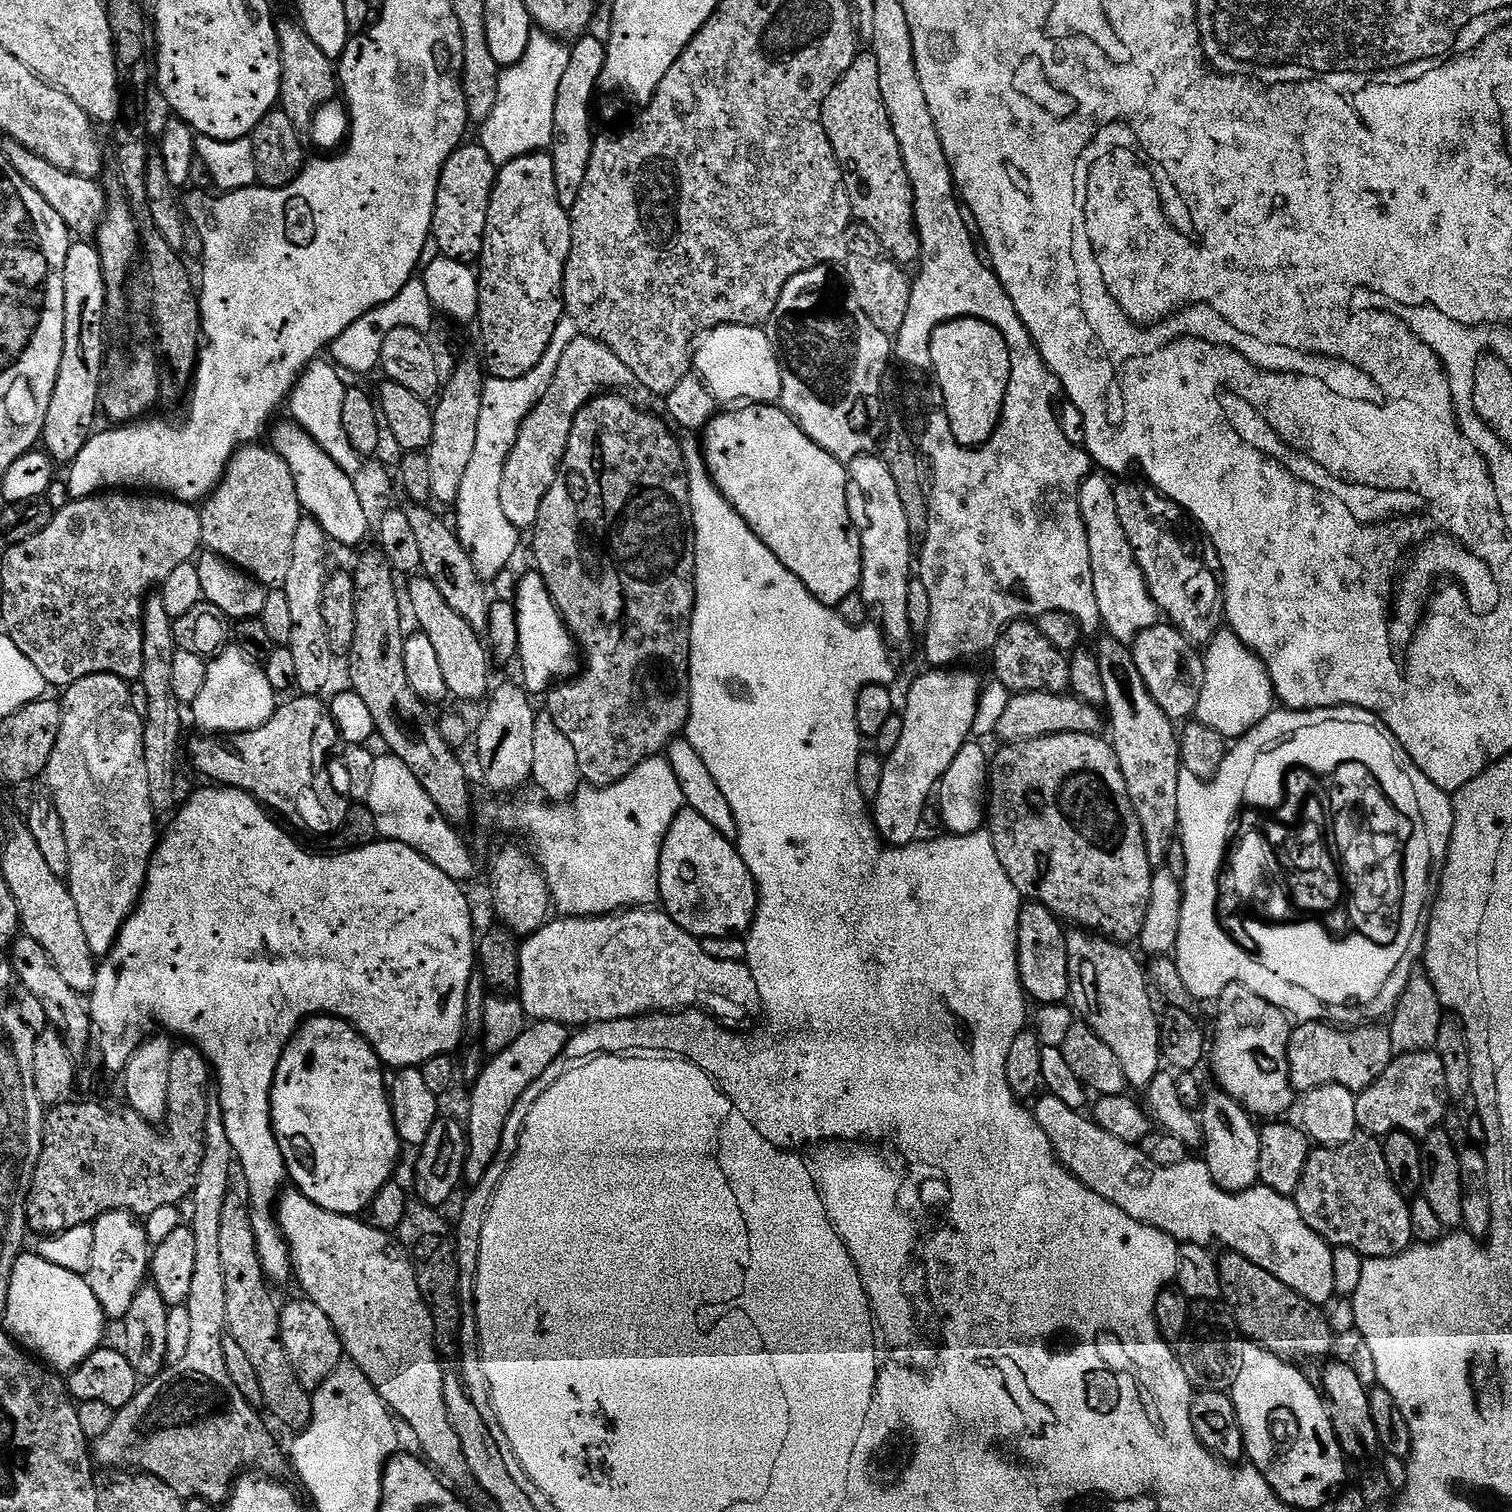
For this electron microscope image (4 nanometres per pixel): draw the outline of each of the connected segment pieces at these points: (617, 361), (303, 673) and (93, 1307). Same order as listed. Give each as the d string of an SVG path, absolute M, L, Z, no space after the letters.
M578 334L574 338L574 342L570 342L570 346L566 346L566 354L562 354L562 362L558 362L558 370L554 374L546 394L532 407L528 417L522 422L512 453L506 458L506 468L502 470L502 490L500 491L502 510L505 512L506 518L510 518L510 522L515 528L528 530L535 525L538 510L542 510L542 498L546 498L550 486L554 486L554 478L560 472L560 463L564 461L574 418L587 406L588 401L601 391L600 384L625 384L628 387L626 389L628 399L637 406L647 405L644 403L650 400L649 392L641 386L638 378L634 378L630 366L626 366L626 362L622 362L622 358L618 358L618 354L614 354L614 350L610 350L605 344L594 338Z
M301 518L298 528L294 530L294 548L293 553L290 554L290 570L286 573L286 582L282 587L286 599L290 602L292 624L294 625L290 642L286 646L290 650L290 654L294 654L294 663L298 666L296 688L305 696L320 696L323 693L323 688L331 682L332 671L338 664L338 658L330 650L326 622L322 619L322 590L324 589L324 581L330 575L328 548L330 549L330 541L328 535L322 530L322 526L311 518Z
M21 1254L14 1262L10 1274L6 1314L2 1317L2 1324L21 1349L39 1358L47 1367L64 1374L86 1362L86 1358L90 1358L90 1354L94 1354L94 1350L105 1343L106 1317L102 1306L98 1306L98 1298L94 1298L94 1290L90 1290L87 1279L79 1272L62 1270L62 1266L54 1266L54 1262L46 1262L46 1258L38 1254L32 1256Z

